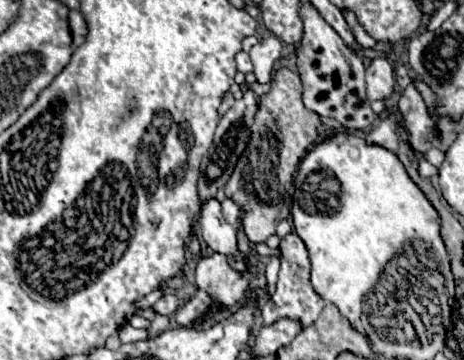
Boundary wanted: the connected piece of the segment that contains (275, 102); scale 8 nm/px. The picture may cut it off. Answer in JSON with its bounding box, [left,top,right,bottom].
[226,67,318,243]

